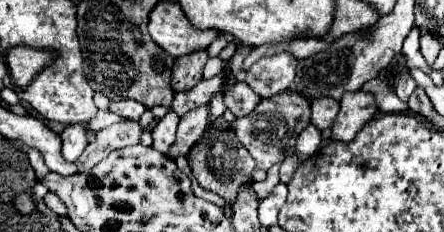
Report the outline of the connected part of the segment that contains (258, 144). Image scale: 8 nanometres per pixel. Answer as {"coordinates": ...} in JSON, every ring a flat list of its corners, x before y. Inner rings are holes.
{"coordinates":[[285,91,283,103,275,103,273,99,263,99,253,109,253,113,249,113,247,117,235,119,235,135,245,145,245,149,251,153,251,157,255,159,257,169,269,171,269,167,273,163,279,163,285,157,287,149,295,147,297,137,309,125,309,115,311,115,309,101,293,91]]}

